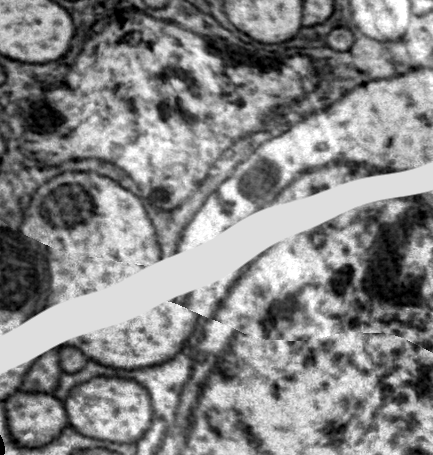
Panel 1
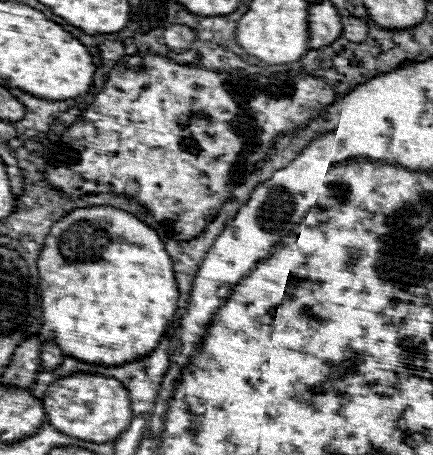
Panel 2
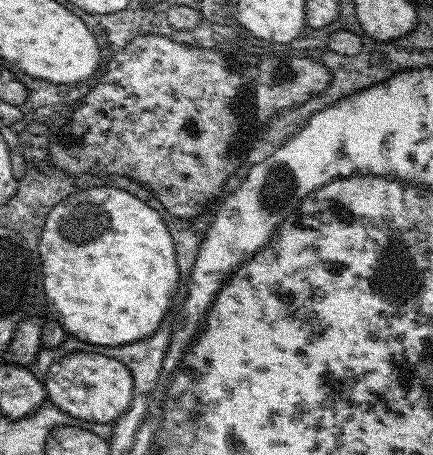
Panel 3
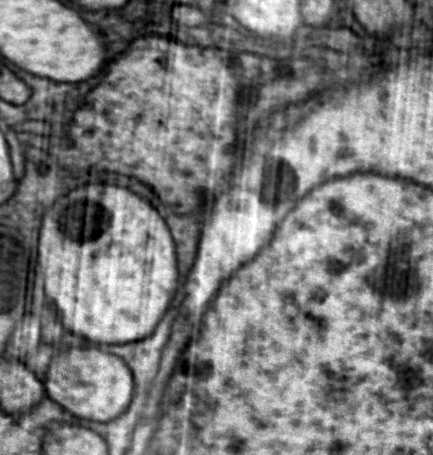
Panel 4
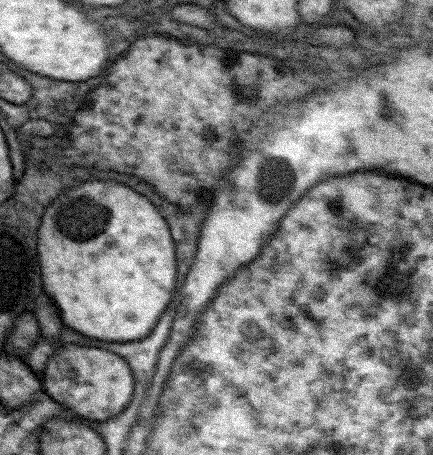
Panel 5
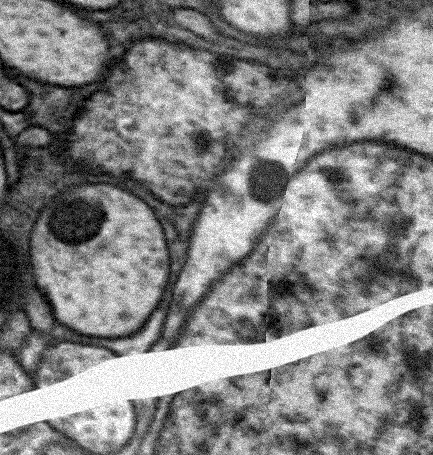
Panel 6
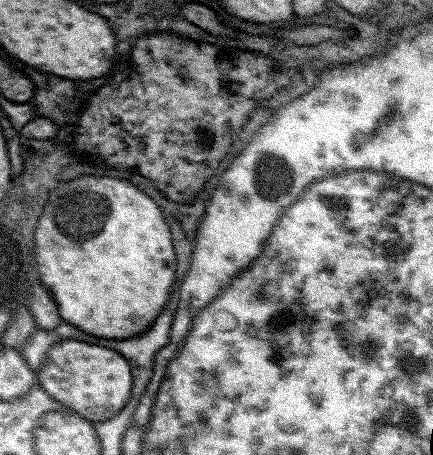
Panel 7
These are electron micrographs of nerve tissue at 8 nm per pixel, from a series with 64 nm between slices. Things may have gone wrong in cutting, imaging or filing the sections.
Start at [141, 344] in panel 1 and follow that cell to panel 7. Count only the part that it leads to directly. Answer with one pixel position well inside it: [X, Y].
[102, 248]

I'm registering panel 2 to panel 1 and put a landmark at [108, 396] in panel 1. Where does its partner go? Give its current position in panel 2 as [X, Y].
[88, 397]

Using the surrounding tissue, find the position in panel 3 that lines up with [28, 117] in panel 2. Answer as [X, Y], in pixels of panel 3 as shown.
[30, 100]

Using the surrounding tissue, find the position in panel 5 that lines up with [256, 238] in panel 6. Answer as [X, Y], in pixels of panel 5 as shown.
[263, 241]

